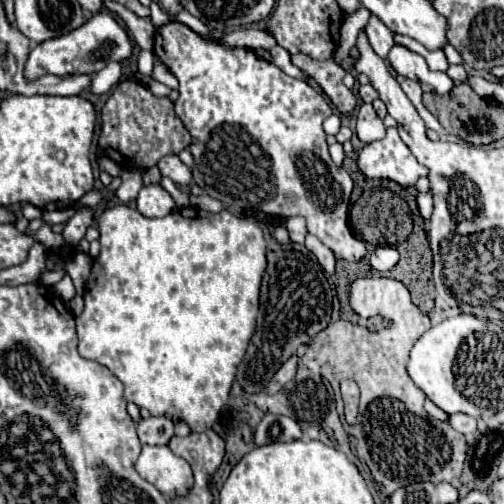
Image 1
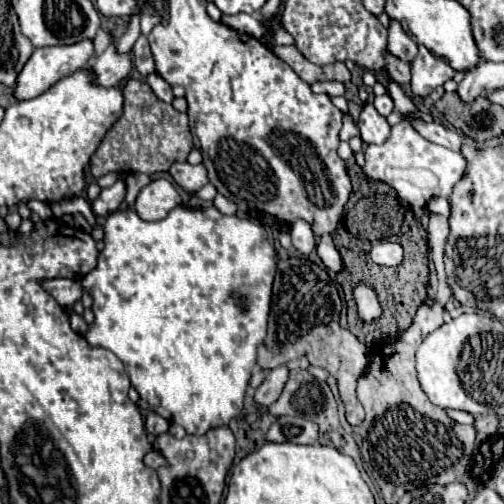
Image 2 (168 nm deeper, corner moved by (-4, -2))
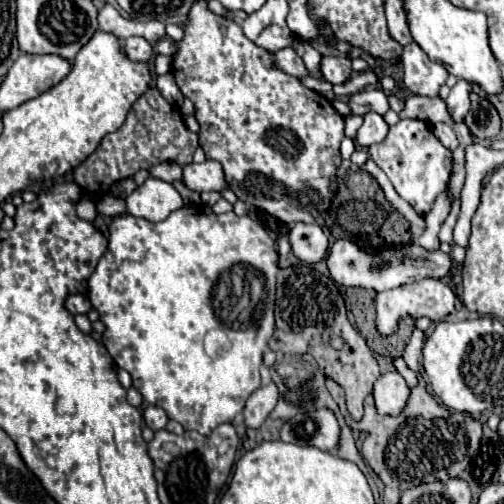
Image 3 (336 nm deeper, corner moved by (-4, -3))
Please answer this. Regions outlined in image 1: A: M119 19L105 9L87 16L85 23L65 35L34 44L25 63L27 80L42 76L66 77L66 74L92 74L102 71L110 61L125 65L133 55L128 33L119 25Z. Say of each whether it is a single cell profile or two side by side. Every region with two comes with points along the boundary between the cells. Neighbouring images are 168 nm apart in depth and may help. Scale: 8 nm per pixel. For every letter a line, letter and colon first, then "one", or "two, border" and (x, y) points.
A: one

